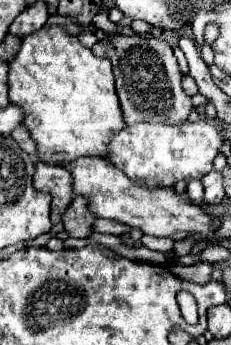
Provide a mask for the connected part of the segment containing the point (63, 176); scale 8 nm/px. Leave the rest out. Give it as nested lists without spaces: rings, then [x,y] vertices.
[[[42,161],[36,163],[36,173],[34,173],[34,187],[38,191],[50,193],[52,195],[52,223],[60,223],[64,211],[68,205],[74,201],[74,191],[72,191],[72,175],[66,167],[56,167],[56,165],[46,165]]]

